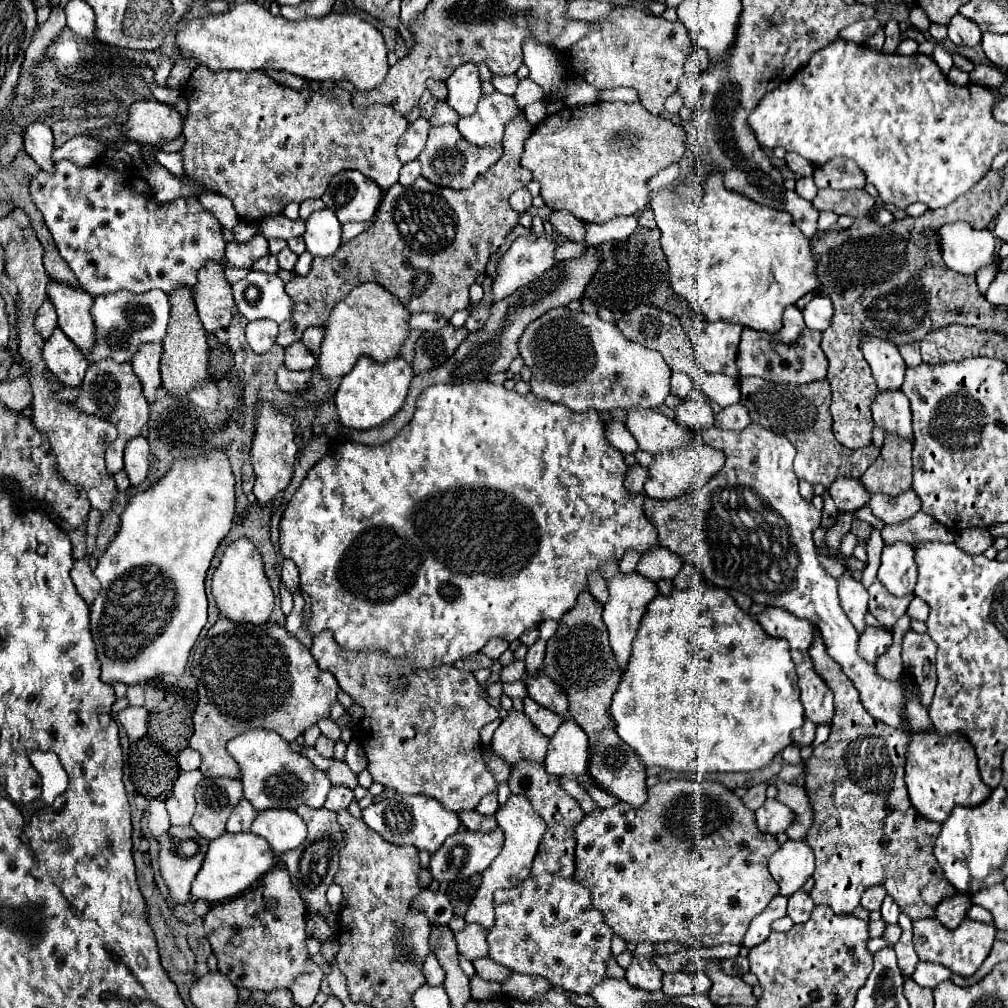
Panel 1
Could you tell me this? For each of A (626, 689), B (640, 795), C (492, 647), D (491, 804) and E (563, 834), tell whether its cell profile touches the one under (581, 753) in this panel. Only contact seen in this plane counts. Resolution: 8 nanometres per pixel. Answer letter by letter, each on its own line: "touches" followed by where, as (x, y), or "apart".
A: apart
B: touches (587, 741)
C: apart
D: apart
E: touches (549, 773)

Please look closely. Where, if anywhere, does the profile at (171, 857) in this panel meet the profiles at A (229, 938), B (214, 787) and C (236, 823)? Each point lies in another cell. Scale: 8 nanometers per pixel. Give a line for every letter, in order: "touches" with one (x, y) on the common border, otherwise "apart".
A: apart
B: touches (198, 832)
C: apart

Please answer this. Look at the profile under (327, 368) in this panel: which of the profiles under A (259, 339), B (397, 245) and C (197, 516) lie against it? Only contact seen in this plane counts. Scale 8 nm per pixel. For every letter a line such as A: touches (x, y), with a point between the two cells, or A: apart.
A: apart
B: touches (376, 284)
C: apart

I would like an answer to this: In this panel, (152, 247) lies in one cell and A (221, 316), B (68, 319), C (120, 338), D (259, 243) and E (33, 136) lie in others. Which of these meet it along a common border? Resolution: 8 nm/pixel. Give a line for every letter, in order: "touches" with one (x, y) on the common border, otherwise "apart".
A: touches (202, 267)
B: touches (87, 292)
C: touches (132, 291)
D: touches (224, 252)
E: touches (47, 170)

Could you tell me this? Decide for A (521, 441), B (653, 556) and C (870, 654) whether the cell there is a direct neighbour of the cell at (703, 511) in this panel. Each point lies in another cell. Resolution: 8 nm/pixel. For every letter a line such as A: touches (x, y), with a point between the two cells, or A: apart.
A: touches (651, 521)
B: touches (672, 552)
C: touches (860, 655)

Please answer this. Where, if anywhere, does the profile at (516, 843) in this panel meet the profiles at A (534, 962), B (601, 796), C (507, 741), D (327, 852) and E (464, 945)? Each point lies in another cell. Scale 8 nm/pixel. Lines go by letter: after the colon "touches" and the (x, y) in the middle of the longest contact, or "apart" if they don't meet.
A: touches (493, 898)
B: apart
C: apart
D: apart
E: touches (479, 924)

